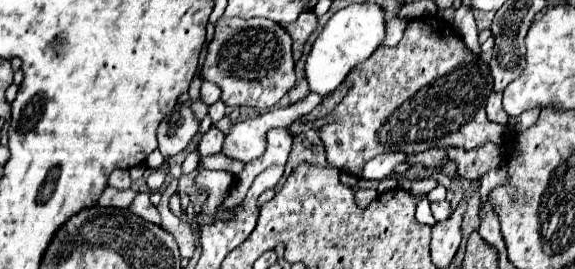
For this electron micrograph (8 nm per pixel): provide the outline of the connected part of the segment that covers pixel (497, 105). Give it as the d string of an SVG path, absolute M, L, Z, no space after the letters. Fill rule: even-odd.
M496 92L490 94L488 104L486 104L486 114L488 114L490 122L498 122L502 126L508 124L508 114L502 108L502 94L496 94Z

